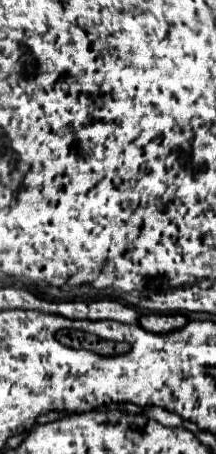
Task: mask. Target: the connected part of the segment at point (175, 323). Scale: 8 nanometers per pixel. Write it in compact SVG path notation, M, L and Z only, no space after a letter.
M144 315L140 327L150 333L172 333L176 329L182 329L188 323L188 317L178 315Z

